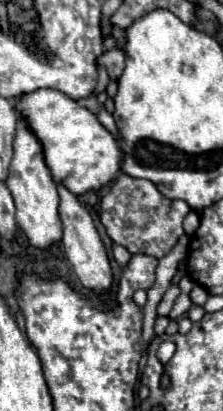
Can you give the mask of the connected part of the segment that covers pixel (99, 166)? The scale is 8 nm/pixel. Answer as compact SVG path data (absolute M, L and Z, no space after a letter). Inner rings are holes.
M36 90L24 94L16 110L28 120L28 126L44 144L44 158L54 180L62 182L72 194L80 196L90 190L100 190L120 172L124 152L118 140L98 122L96 114L80 106L80 102L56 90Z

